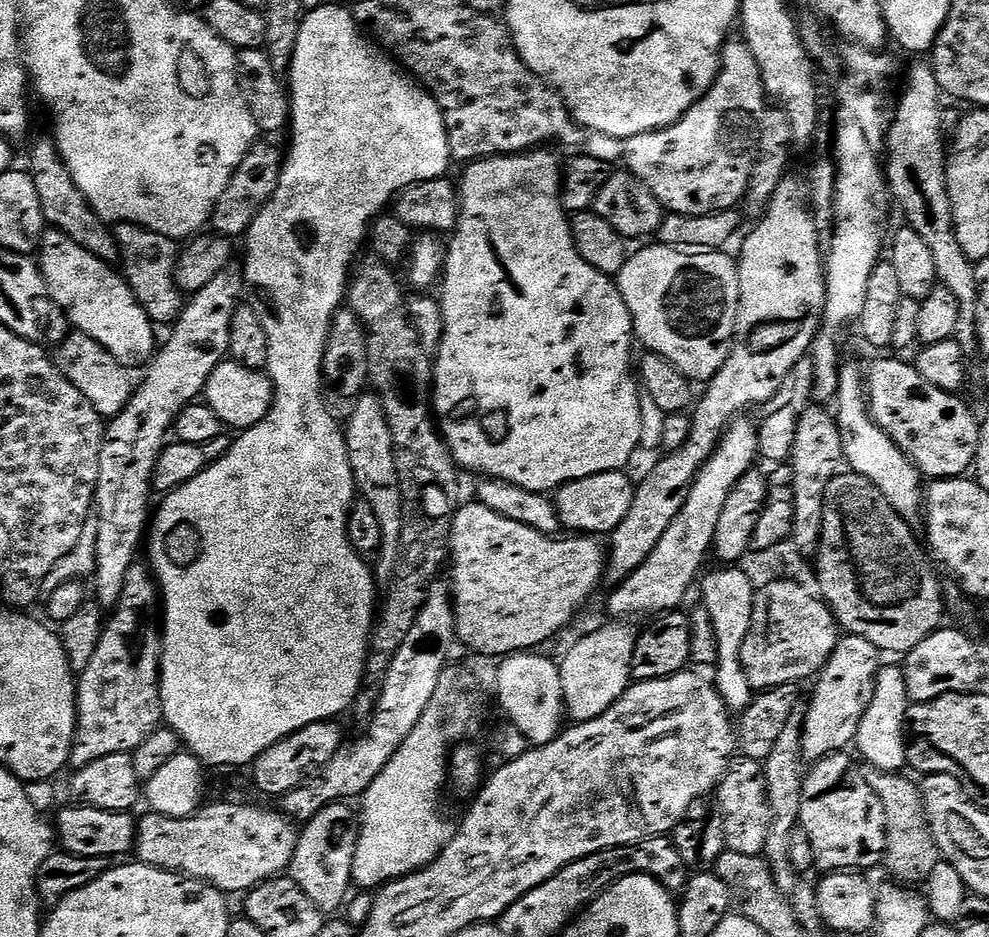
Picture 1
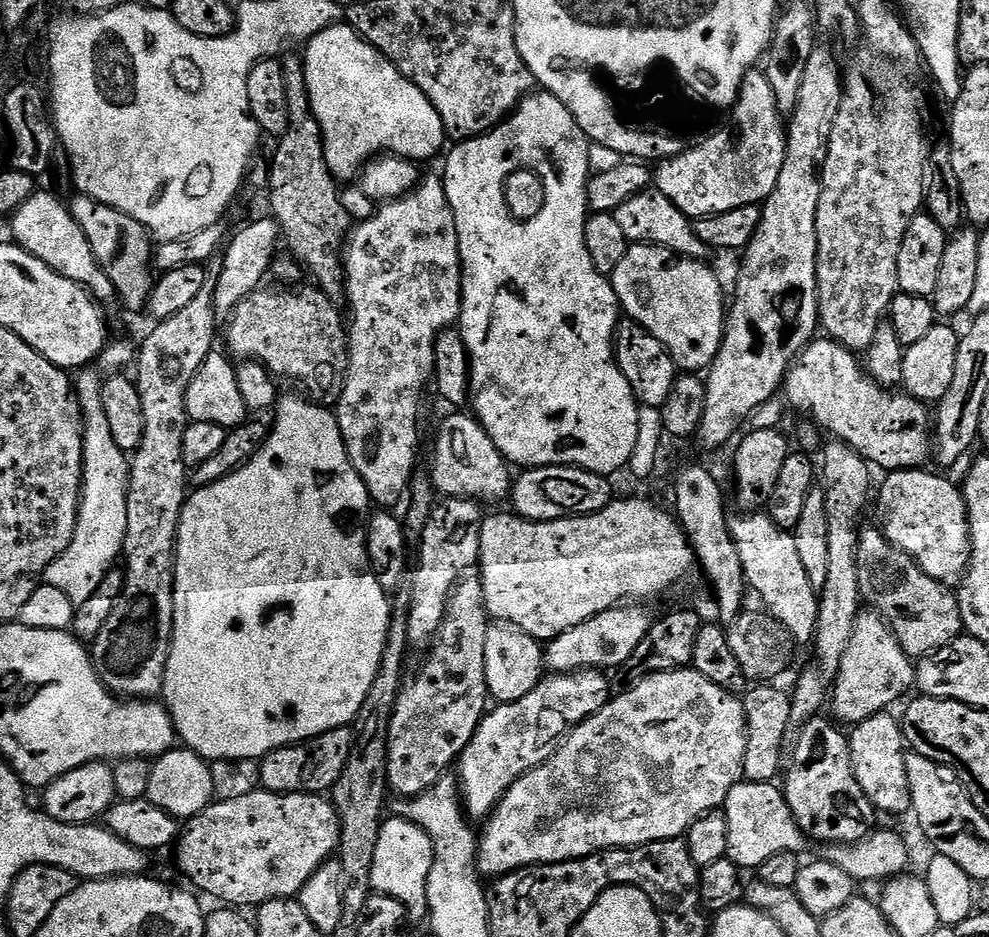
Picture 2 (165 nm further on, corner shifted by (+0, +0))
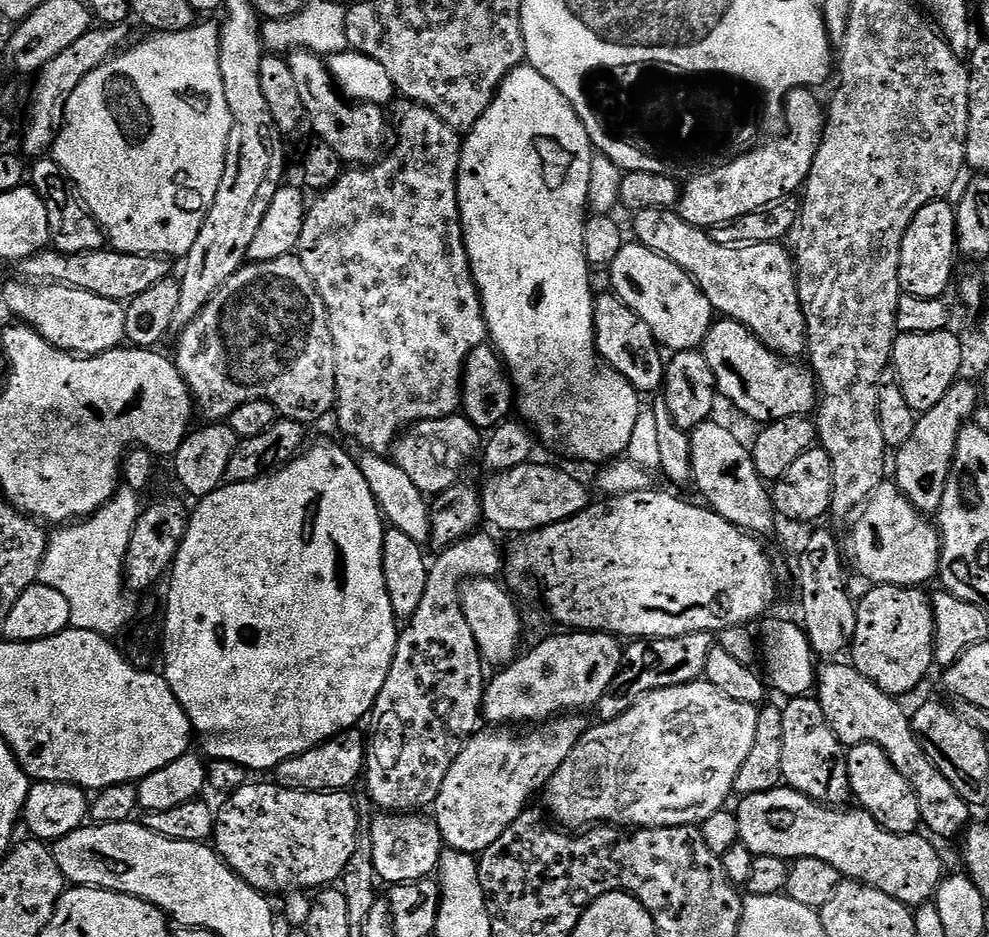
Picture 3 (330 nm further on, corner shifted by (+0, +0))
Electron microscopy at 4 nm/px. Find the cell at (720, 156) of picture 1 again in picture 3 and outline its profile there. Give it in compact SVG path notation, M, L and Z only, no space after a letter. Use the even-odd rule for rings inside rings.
M791 88L784 99L786 131L781 138L765 142L760 147L715 168L701 171L683 185L678 211L686 222L696 228L711 230L722 222L734 222L742 214L750 214L762 206L770 206L782 198L803 189L818 146L824 137L826 108L811 88Z

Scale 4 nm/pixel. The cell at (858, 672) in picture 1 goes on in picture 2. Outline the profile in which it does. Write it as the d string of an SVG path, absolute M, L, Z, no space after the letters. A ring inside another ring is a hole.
M861 610L858 622L854 622L854 638L850 638L850 646L846 646L836 682L832 685L831 715L841 725L861 724L863 720L876 716L879 712L888 712L891 704L896 704L903 698L904 692L913 691L915 683L913 657L904 653L898 638L877 612Z

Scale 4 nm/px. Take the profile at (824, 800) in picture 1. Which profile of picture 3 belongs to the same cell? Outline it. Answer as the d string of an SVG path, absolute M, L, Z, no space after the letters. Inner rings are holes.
M811 695L789 699L783 705L782 780L795 792L801 792L825 806L844 806L852 796L848 777L848 753L845 745L830 730L819 700Z

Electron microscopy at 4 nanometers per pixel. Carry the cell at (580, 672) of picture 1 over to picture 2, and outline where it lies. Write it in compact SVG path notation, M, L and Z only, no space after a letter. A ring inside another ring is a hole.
M586 668L579 672L545 675L540 684L534 686L534 690L530 690L530 694L526 694L526 698L518 698L518 702L509 704L497 703L496 709L493 707L480 721L474 738L468 743L458 761L460 794L469 821L487 820L492 811L499 806L500 799L504 797L506 790L510 790L510 786L514 786L514 782L518 782L518 778L522 778L522 774L547 762L556 753L562 738L567 737L568 733L575 730L583 720L589 720L598 710L605 708L609 699L609 677L603 671Z

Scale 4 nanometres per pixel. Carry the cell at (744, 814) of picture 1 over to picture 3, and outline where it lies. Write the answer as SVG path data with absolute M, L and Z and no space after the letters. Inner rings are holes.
M787 786L766 790L762 794L750 794L739 802L741 804L735 805L734 811L738 818L740 843L745 844L753 856L773 856L789 862L802 858L822 858L822 862L830 862L830 866L834 866L834 870L838 870L843 879L858 880L909 906L929 903L936 895L936 887L946 875L944 864L940 861L940 852L931 844L933 841L927 835L890 834L890 830L883 828L869 812L837 810L835 807L819 804L817 800L811 800L806 794L795 792Z

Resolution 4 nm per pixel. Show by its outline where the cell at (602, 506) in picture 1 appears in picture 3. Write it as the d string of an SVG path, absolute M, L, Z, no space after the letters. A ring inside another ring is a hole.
M529 462L522 466L508 468L504 472L489 475L488 485L482 488L480 505L484 507L483 519L493 524L493 529L501 528L504 532L520 532L516 534L527 534L537 532L539 528L545 528L551 524L557 524L563 520L569 520L572 516L578 515L588 507L590 497L588 488L576 476L563 472L560 468L551 468L548 464L536 464Z

